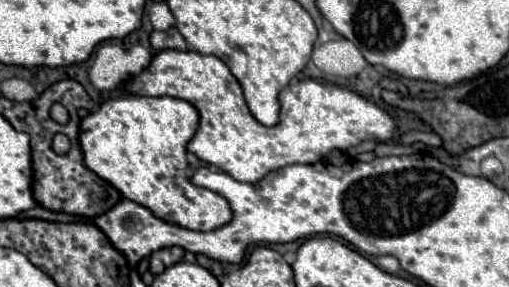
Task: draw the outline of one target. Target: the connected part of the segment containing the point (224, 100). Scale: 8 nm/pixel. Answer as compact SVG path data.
M156 51L146 73L130 77L126 91L152 97L168 95L192 103L200 113L200 123L186 149L198 159L220 167L236 181L256 183L272 169L294 163L316 163L326 159L334 149L346 151L366 139L388 141L396 129L394 119L386 111L358 93L314 79L294 81L283 89L279 94L279 121L274 127L266 127L252 117L240 83L230 69L218 57L198 51Z

